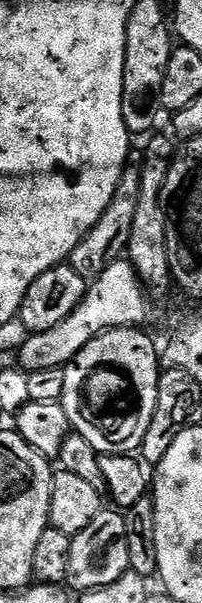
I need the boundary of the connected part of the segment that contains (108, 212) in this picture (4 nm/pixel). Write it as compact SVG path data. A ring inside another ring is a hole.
M129 151L128 163L124 166L124 173L119 186L116 188L112 204L106 206L102 218L98 218L98 222L85 234L82 242L78 242L78 246L74 246L74 250L68 256L66 263L72 267L74 274L78 274L78 278L82 278L86 282L98 279L109 264L127 249L130 242L130 226L134 226L135 205L140 197L140 187L142 186L140 165L143 163L143 151Z

